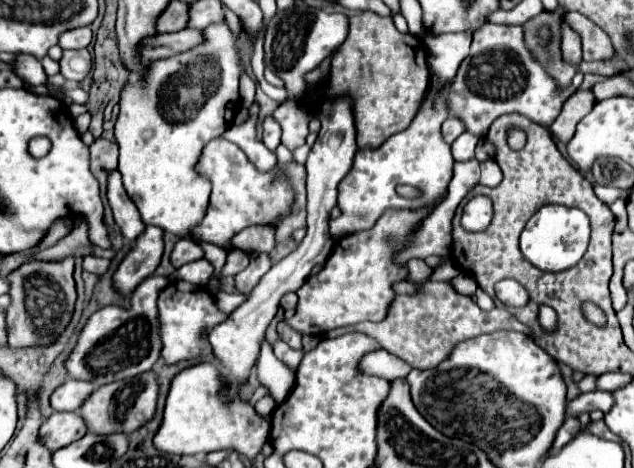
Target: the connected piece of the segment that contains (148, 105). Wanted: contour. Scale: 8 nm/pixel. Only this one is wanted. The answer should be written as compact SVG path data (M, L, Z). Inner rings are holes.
M226 23L210 25L208 29L204 29L204 35L208 37L208 41L192 49L192 53L152 61L142 75L132 77L122 91L120 117L116 121L116 143L120 145L118 171L122 173L122 185L128 195L138 197L136 207L142 215L142 221L146 225L156 225L182 237L188 237L188 231L202 221L208 207L210 183L206 181L206 177L200 177L196 173L194 165L200 159L204 145L226 131L240 107L240 65L236 49L238 39L234 39Z

